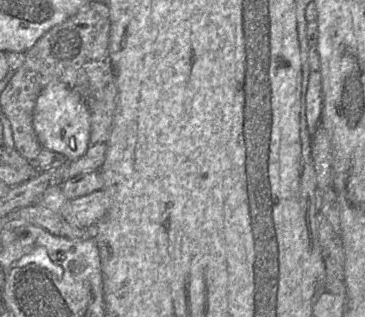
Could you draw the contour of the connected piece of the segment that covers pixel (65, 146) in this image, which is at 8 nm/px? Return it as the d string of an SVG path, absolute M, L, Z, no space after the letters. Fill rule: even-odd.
M50 82L40 92L33 111L33 128L42 148L61 153L69 161L82 157L90 146L88 107L77 92L62 82Z

